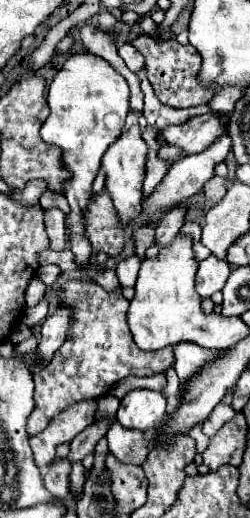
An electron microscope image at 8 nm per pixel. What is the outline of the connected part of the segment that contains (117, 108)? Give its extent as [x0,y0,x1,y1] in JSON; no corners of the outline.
[42,54,128,266]

